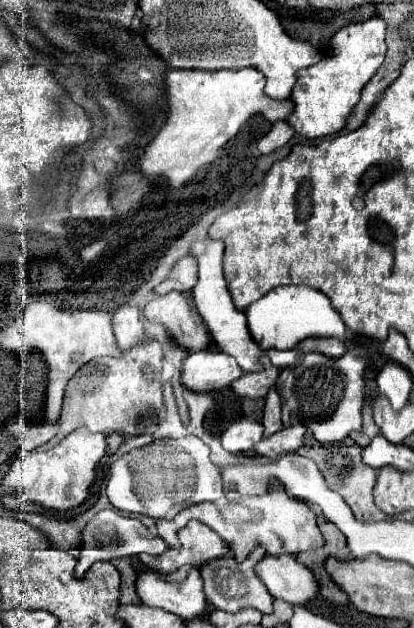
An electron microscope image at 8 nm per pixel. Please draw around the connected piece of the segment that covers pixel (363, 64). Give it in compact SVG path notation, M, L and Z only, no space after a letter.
M373 16L361 24L349 24L331 38L331 56L299 70L291 92L295 104L287 124L305 138L321 138L339 132L359 102L361 88L371 80L385 58L385 20Z

